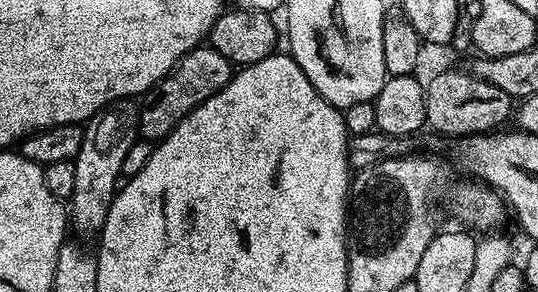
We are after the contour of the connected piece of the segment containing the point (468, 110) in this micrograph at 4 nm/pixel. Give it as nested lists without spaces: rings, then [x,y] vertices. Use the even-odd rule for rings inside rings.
[[[442,70],[431,82],[425,83],[426,88],[426,126],[438,134],[451,134],[451,139],[457,140],[471,134],[494,132],[506,117],[511,117],[512,100],[496,84],[488,84],[488,80],[480,80],[475,74],[458,70]]]

